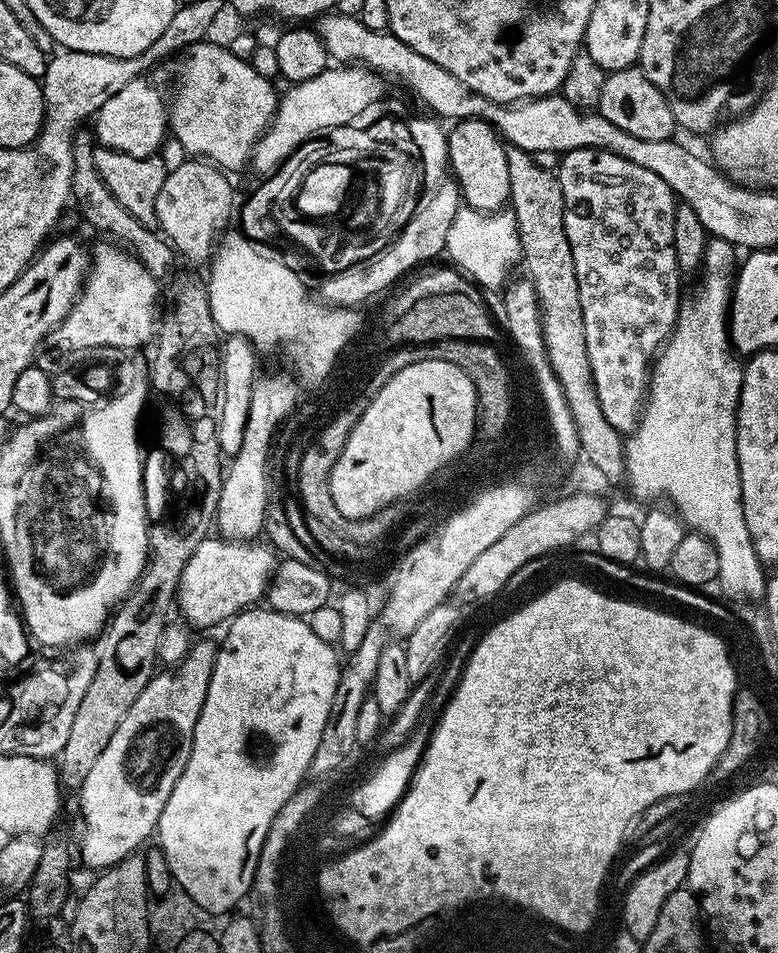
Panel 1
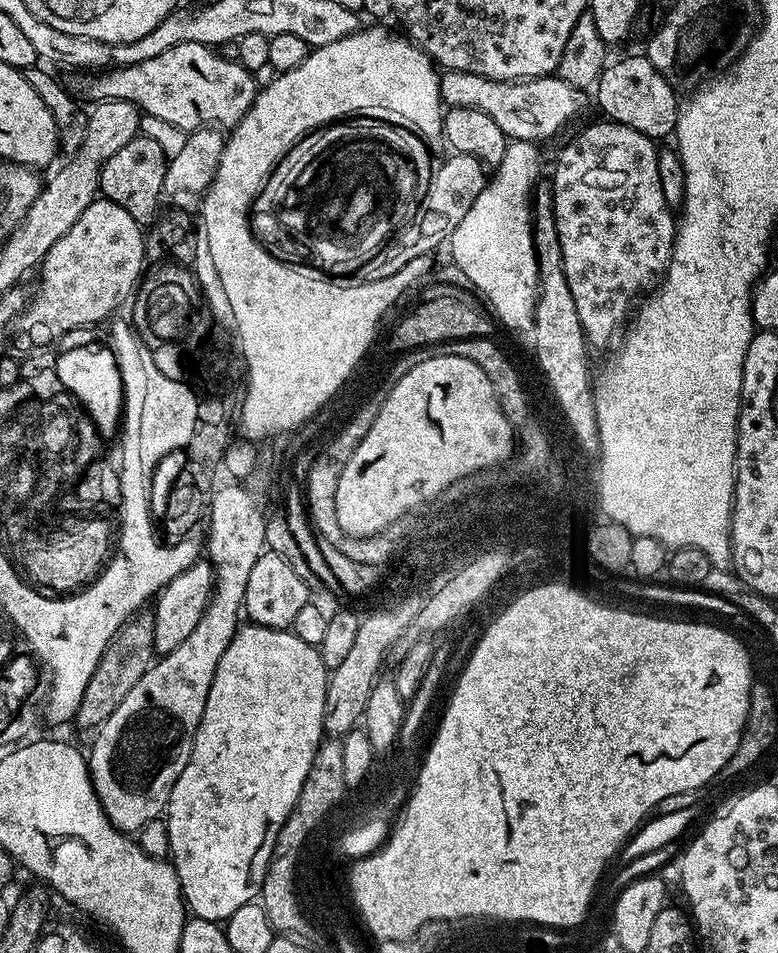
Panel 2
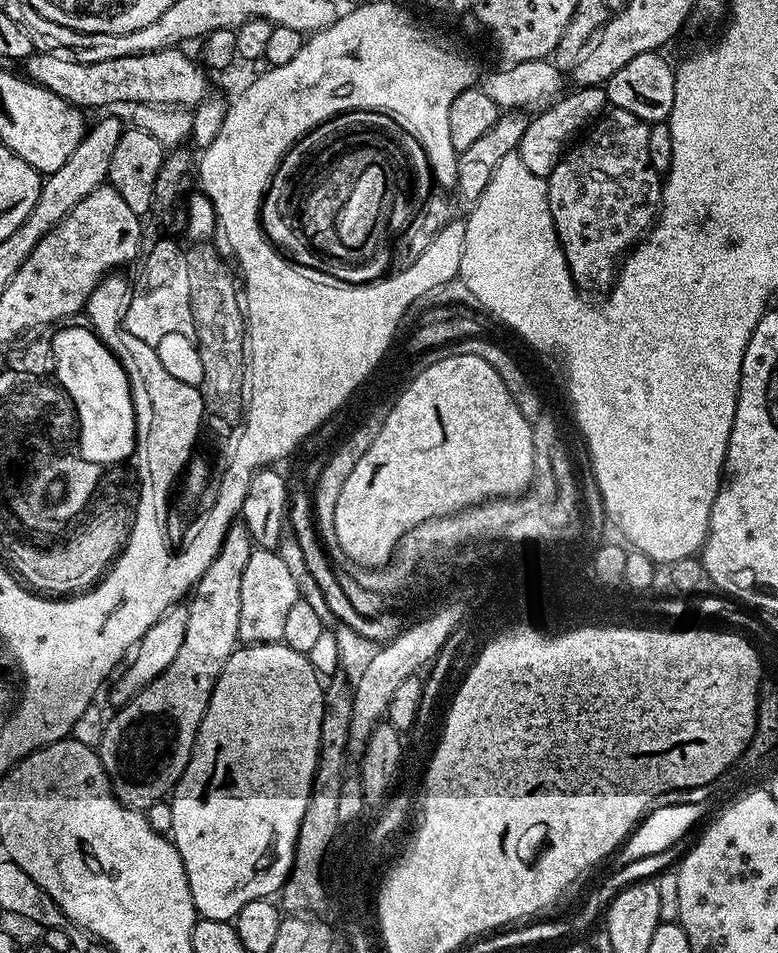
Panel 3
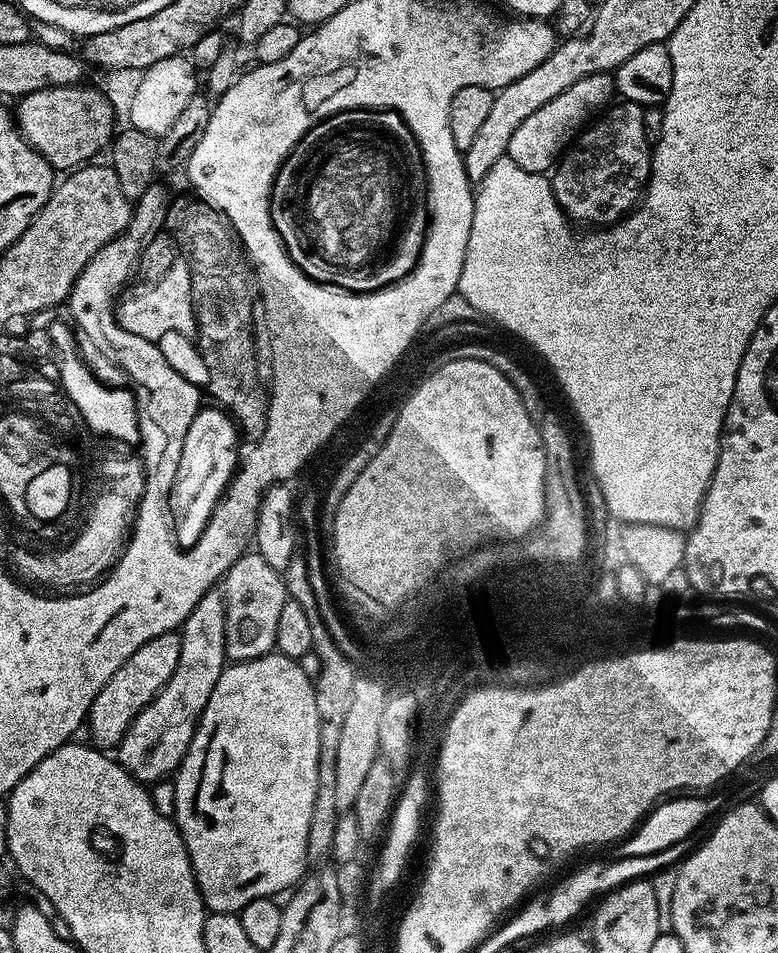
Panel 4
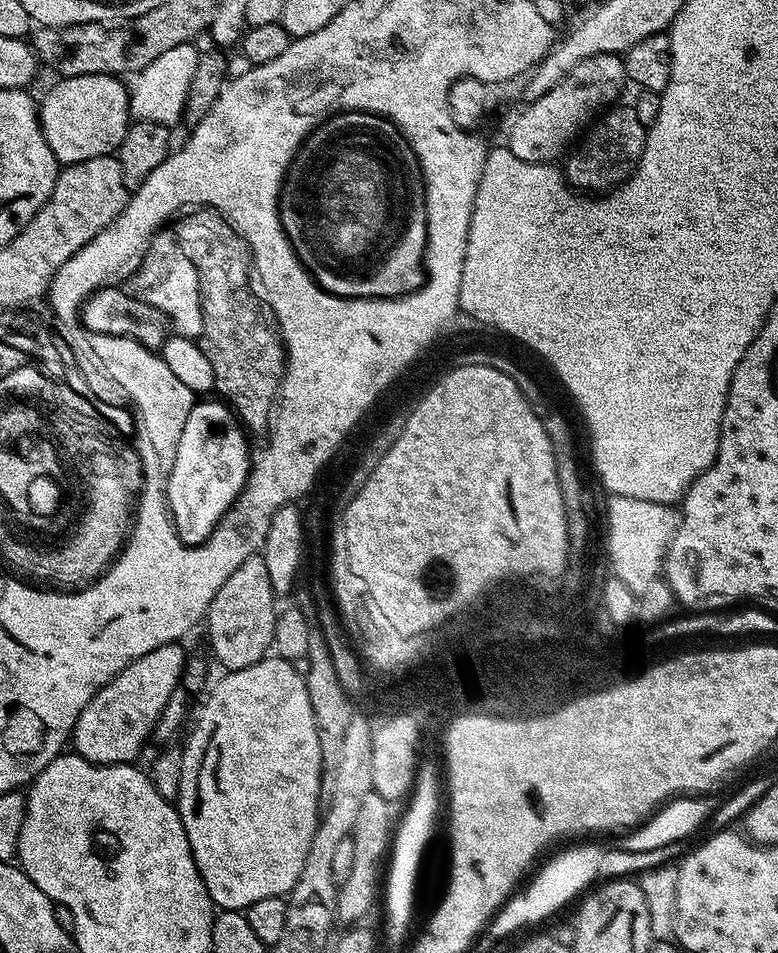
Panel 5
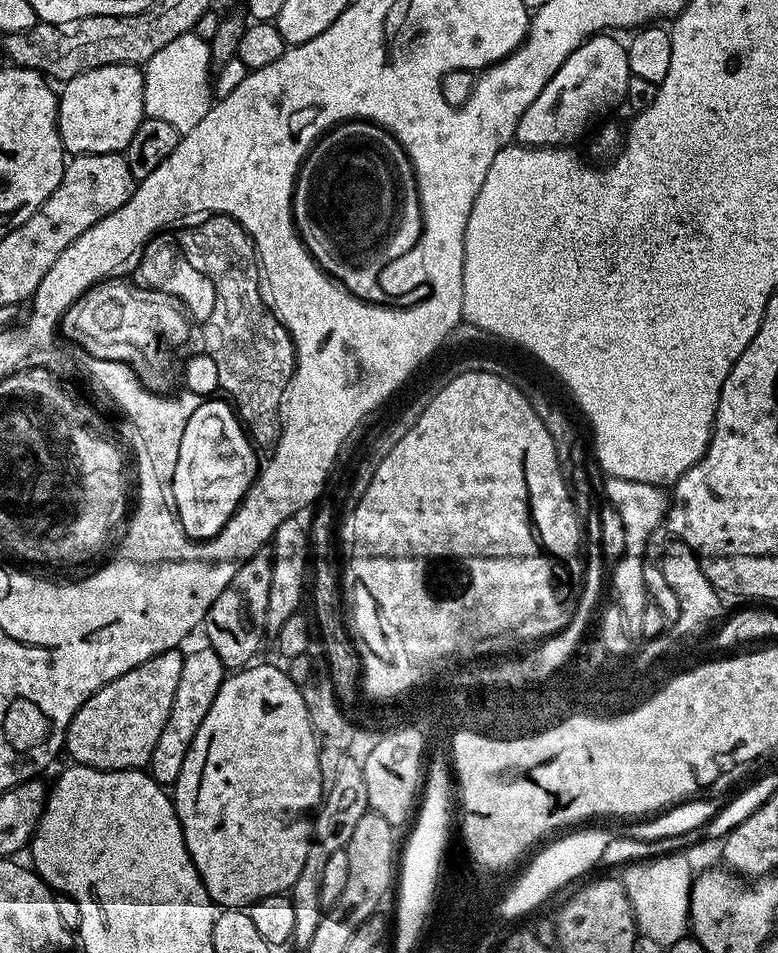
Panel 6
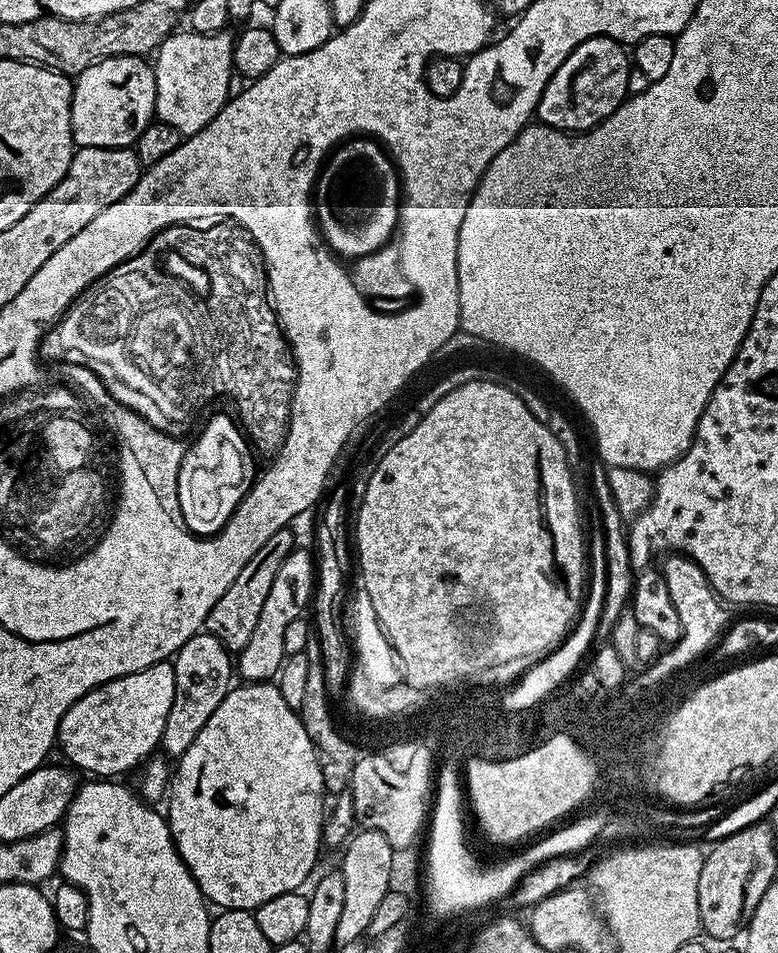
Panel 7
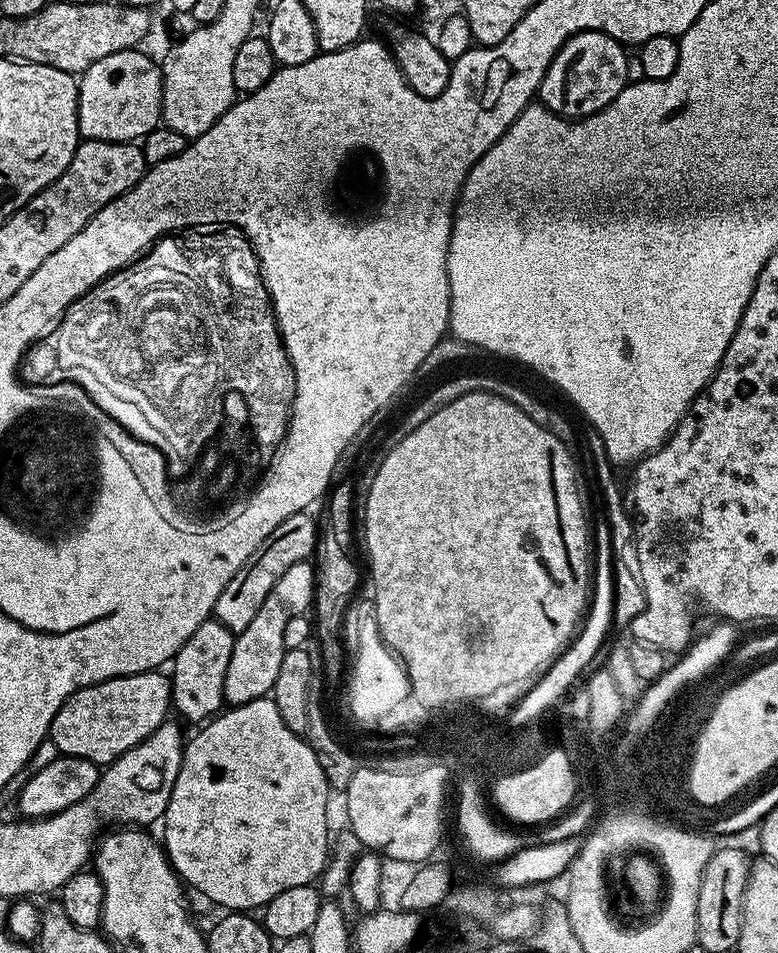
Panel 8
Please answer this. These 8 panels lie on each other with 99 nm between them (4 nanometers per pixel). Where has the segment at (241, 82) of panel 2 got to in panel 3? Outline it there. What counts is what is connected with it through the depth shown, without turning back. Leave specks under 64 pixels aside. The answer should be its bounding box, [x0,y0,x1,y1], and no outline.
[22,46,209,110]

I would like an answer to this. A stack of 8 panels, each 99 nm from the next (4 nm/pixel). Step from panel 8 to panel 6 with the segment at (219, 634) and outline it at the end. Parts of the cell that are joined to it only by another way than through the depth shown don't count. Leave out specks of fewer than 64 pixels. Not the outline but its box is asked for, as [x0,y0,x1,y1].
[150,646,226,786]

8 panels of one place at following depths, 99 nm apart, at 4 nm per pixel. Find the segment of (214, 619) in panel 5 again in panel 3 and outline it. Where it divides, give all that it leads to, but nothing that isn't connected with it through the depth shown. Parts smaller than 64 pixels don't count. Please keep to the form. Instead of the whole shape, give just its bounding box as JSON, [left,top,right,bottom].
[238,547,300,644]

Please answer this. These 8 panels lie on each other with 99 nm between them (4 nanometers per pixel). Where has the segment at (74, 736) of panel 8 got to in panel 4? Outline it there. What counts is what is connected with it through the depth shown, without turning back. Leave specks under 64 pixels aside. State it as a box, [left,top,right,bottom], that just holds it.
[86,631,182,750]

